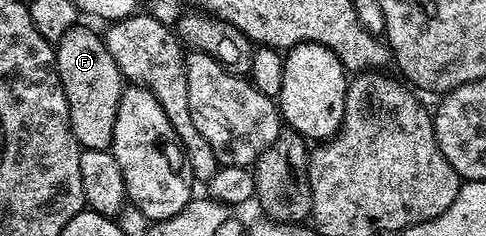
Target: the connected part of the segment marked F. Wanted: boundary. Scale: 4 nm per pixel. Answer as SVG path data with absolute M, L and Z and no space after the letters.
M87 26L69 28L55 46L55 70L69 104L73 136L85 150L110 150L113 124L117 124L117 104L123 95L125 79L109 52L104 35Z

